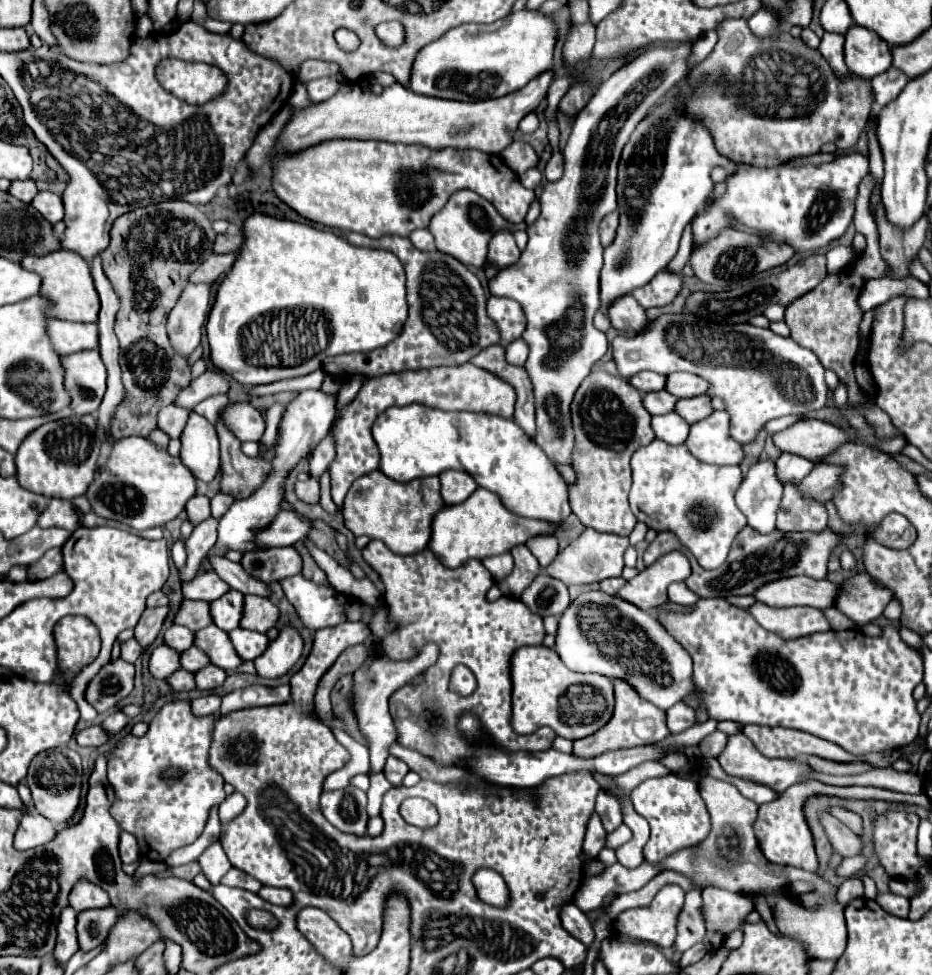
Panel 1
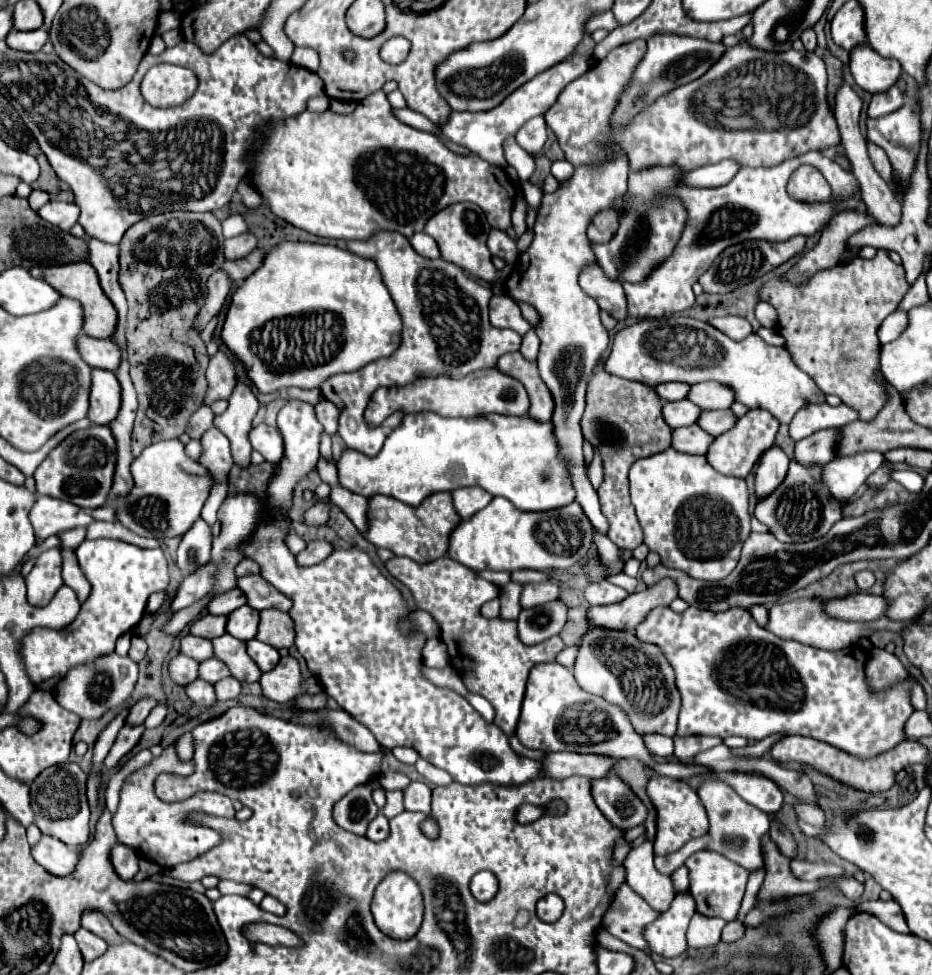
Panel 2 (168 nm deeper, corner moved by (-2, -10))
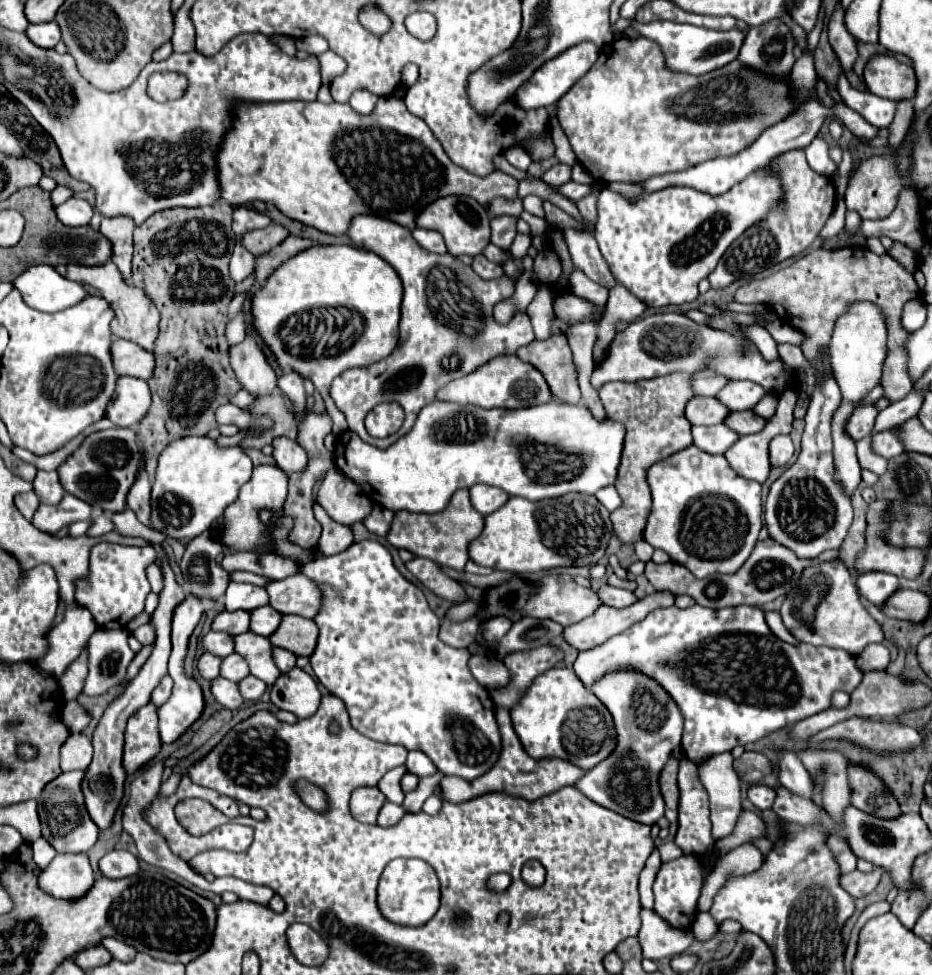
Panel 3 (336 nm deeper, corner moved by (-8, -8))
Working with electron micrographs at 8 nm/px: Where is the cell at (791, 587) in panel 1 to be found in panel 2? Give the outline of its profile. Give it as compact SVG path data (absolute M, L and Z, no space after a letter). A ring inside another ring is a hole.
M854 593L844 599L832 599L832 603L828 603L828 611L832 611L832 615L840 615L840 619L874 621L886 615L888 605L890 603L884 595Z

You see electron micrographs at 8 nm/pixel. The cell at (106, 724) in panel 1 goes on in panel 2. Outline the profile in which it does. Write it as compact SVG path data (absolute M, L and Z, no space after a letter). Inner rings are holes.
M144 697L140 699L132 709L130 709L130 715L126 719L126 723L132 723L132 725L142 725L144 719L148 717L148 713L158 705L158 701L154 697Z

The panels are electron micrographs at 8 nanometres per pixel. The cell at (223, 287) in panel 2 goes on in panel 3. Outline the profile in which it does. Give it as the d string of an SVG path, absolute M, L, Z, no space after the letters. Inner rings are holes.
M238 237L234 255L232 255L232 259L230 259L230 279L232 279L234 283L240 283L240 281L244 281L252 271L254 271L254 255L248 253L248 251L240 245L240 237Z

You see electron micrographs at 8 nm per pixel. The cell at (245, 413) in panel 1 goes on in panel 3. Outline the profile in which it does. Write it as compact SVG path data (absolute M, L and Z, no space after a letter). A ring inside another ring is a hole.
M274 437L272 441L272 447L274 447L274 461L276 465L284 471L284 473L294 473L294 471L302 471L308 463L308 455L306 451L292 439L288 437Z

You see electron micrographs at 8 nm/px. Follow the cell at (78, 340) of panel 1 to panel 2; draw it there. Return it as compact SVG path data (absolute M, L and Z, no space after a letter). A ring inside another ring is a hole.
M88 335L80 337L80 353L90 367L106 371L116 371L122 361L122 349L114 341L94 339Z

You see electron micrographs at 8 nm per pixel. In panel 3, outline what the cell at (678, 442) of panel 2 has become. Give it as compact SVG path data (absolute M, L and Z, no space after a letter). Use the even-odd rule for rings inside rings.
M726 425L692 427L692 437L694 445L706 453L724 453L738 439L738 435Z

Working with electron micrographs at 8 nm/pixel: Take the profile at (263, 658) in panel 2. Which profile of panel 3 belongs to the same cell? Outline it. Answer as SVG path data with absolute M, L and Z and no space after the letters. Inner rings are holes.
M274 647L274 663L278 665L278 669L280 669L282 673L286 673L288 669L292 669L292 667L296 665L296 655L290 653L288 649L278 649L278 647Z

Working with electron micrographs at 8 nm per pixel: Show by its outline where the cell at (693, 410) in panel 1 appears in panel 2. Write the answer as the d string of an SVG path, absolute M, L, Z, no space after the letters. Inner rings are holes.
M726 409L726 411L704 411L704 415L700 415L700 427L704 427L704 431L708 431L710 435L718 437L724 431L732 429L736 425L738 417Z

